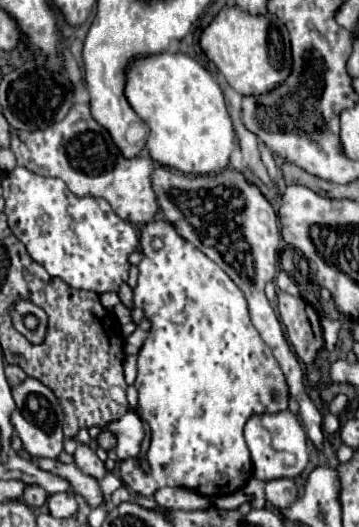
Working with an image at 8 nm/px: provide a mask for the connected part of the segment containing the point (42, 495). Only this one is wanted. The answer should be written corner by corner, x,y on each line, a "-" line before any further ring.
27,486
21,500
25,504
29,504
31,508
41,508
47,502
47,492
43,488
39,488
39,486

